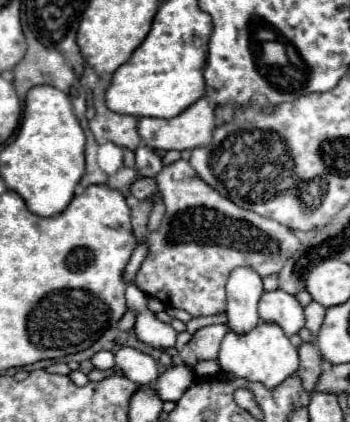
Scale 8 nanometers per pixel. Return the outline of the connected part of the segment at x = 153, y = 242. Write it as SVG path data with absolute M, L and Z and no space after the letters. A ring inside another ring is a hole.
M177 160L169 166L165 166L155 176L155 180L157 180L161 198L167 208L161 228L157 232L147 230L145 218L151 212L151 200L143 200L131 208L131 222L133 222L135 238L149 242L149 254L139 268L135 282L145 294L157 296L167 306L187 310L193 318L207 316L207 314L221 314L221 312L225 312L225 304L227 304L225 282L227 282L229 272L235 266L257 266L257 272L261 276L275 274L283 268L285 260L299 248L299 240L291 228L287 228L275 220L269 220L261 214L239 208L231 200L223 198L219 192L215 192L211 186L207 186L205 182L199 180L195 176L193 168L189 166L189 162L185 162L185 160Z

